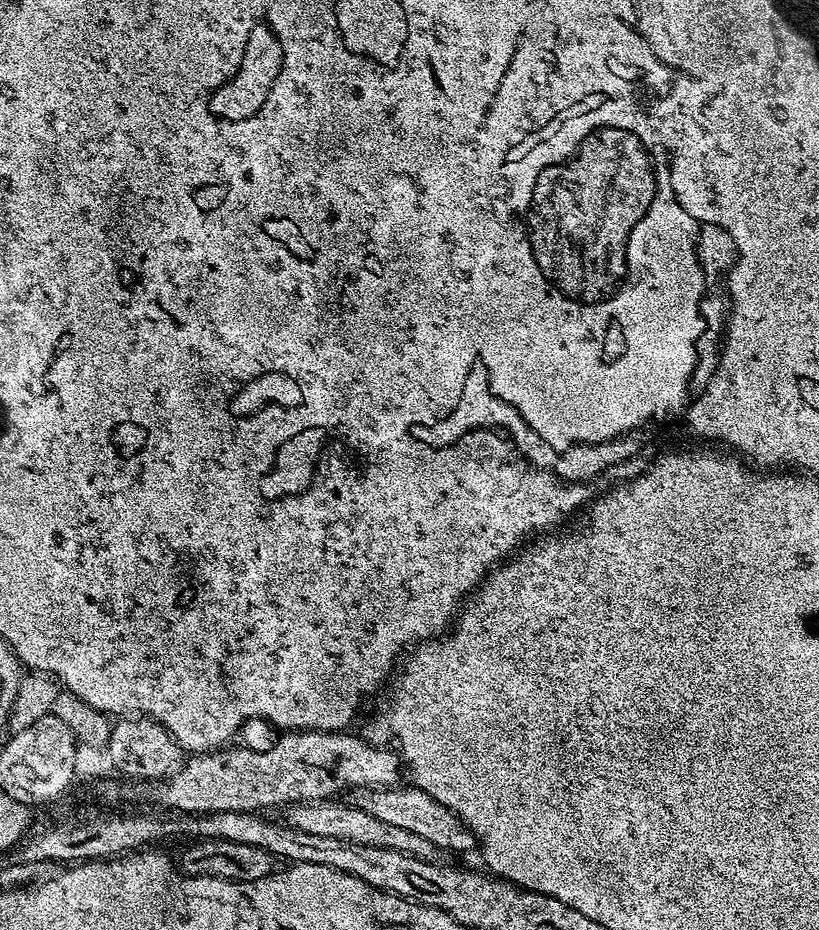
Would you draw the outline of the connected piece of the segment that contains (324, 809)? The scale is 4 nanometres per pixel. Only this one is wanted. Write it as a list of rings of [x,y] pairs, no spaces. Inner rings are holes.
[[[336,798],[290,804],[283,809],[283,812],[283,823],[306,834],[322,834],[322,838],[349,840],[358,846],[382,846],[386,850],[398,850],[402,854],[410,854],[423,860],[436,860],[438,856],[438,849],[430,842],[426,842],[426,838],[418,838],[418,834],[410,830],[401,830],[399,826],[390,826],[387,822],[380,822],[378,818],[352,808],[347,802],[341,802]]]

